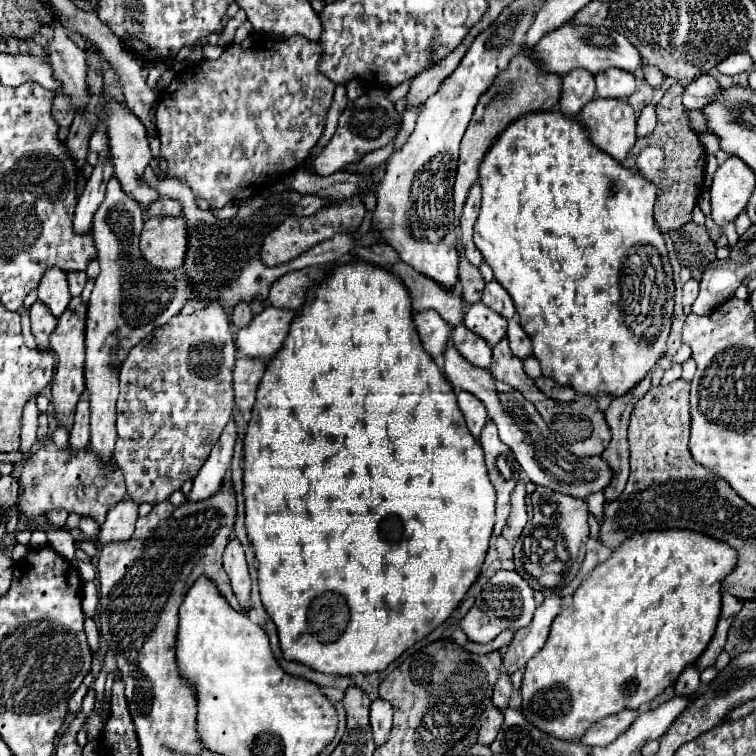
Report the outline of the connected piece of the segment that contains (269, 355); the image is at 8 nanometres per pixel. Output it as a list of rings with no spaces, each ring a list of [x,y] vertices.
[[[274,306],[256,314],[252,324],[240,328],[236,334],[236,348],[240,356],[272,360],[274,354],[282,348],[294,316],[294,310]]]

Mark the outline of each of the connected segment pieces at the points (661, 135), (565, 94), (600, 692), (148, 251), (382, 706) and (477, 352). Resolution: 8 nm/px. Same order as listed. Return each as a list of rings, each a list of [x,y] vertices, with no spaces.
[[[674,84],[666,90],[662,102],[656,106],[658,124],[650,136],[638,138],[634,148],[630,150],[628,158],[622,160],[622,166],[636,170],[646,180],[650,180],[656,190],[656,204],[654,204],[654,218],[662,232],[676,230],[692,220],[694,202],[700,196],[702,182],[704,182],[704,166],[706,166],[706,152],[700,148],[694,130],[688,124],[686,110],[682,106],[682,86]]]
[[[570,70],[570,74],[562,76],[562,98],[558,110],[564,116],[576,116],[594,98],[596,84],[588,70]]]
[[[658,530],[658,532],[646,532],[646,534],[636,534],[634,538],[628,538],[618,546],[612,556],[604,562],[600,562],[592,574],[580,584],[580,588],[572,594],[572,602],[568,602],[562,612],[554,618],[550,636],[544,644],[544,648],[530,658],[524,670],[524,680],[522,680],[522,714],[540,730],[556,736],[556,738],[580,738],[584,730],[594,724],[598,718],[618,714],[620,710],[638,710],[642,704],[652,702],[658,694],[662,694],[668,686],[672,686],[682,670],[690,664],[694,664],[700,654],[706,650],[710,638],[714,636],[718,616],[720,616],[720,600],[722,600],[722,580],[730,570],[734,570],[738,562],[738,556],[734,554],[732,546],[726,546],[724,542],[718,542],[706,534],[698,534],[694,530]]]
[[[150,216],[140,236],[144,258],[154,268],[176,270],[186,258],[186,218]]]
[[[374,700],[370,706],[370,726],[372,726],[372,734],[374,734],[374,744],[382,746],[382,742],[386,742],[390,730],[392,730],[392,706],[390,702],[384,700]]]
[[[464,324],[454,326],[452,330],[452,344],[456,346],[456,350],[474,366],[480,368],[490,368],[492,362],[492,348],[488,346],[488,342],[474,334],[472,330],[466,330]]]

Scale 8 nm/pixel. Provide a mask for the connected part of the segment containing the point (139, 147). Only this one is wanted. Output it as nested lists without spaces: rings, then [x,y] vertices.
[[[110,100],[106,104],[102,120],[106,122],[108,136],[110,136],[110,154],[112,154],[112,162],[114,162],[116,180],[120,182],[122,190],[126,194],[130,194],[142,206],[142,210],[148,210],[152,206],[152,202],[158,200],[158,192],[144,182],[144,170],[152,162],[152,154],[150,154],[150,146],[148,146],[144,124],[130,110],[126,110],[124,104],[118,104],[116,100]]]

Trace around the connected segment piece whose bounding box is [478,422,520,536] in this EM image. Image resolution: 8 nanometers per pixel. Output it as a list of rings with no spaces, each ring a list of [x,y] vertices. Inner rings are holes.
[[[488,422],[480,434],[480,446],[484,450],[484,460],[488,468],[488,476],[496,488],[496,524],[494,524],[494,536],[500,536],[508,512],[510,512],[510,492],[520,478],[520,466],[512,454],[512,450],[498,438],[498,430],[494,422]]]

